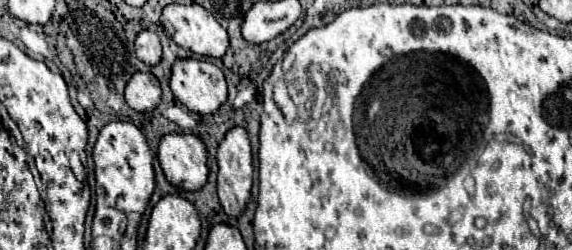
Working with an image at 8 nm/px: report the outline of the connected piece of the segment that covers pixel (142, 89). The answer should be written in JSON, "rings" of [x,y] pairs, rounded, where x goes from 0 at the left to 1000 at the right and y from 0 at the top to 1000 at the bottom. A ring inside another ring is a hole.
{"rings":[[[236,288],[219,344],[219,400],[240,448],[260,448],[281,400],[281,344],[271,304],[257,288]]]}

